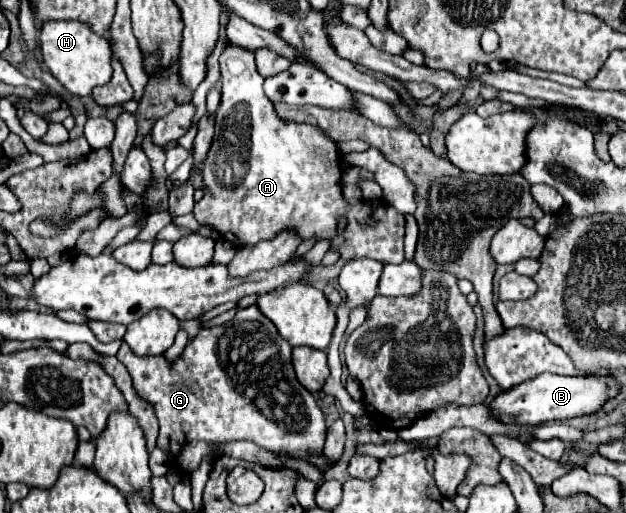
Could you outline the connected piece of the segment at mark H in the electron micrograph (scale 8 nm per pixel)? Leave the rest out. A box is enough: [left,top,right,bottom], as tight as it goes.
[40,22,112,96]

